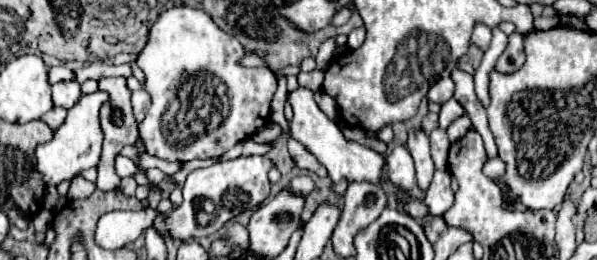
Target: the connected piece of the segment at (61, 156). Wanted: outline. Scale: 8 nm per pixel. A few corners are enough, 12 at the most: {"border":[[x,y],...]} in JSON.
{"border":[[84,95],[52,141],[36,149],[46,185],[98,165],[100,107]]}

